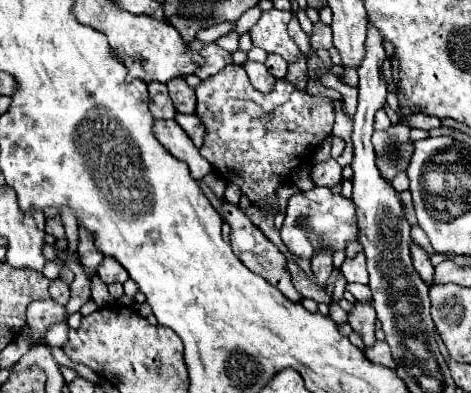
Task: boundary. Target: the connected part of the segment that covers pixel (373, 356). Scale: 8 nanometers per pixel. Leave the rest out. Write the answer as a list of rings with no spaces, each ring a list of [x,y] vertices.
[[[376,342],[372,348],[366,348],[364,354],[366,354],[366,358],[368,358],[370,362],[382,364],[382,366],[386,366],[386,368],[390,368],[390,370],[396,370],[396,362],[394,362],[394,358],[392,358],[390,348],[388,348],[386,342]]]

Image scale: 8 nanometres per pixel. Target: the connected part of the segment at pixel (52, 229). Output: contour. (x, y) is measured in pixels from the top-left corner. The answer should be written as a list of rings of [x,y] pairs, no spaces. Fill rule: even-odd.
[[[54,216],[52,220],[46,220],[46,232],[52,234],[56,240],[66,238],[66,234],[64,234],[64,224],[62,224],[60,216]]]

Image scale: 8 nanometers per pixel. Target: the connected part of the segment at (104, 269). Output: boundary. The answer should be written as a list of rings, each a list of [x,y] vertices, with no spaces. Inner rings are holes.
[[[104,258],[100,268],[98,268],[98,276],[104,284],[112,284],[112,282],[126,282],[128,280],[128,272],[124,272],[124,268],[120,264],[116,264],[116,260],[112,258]]]

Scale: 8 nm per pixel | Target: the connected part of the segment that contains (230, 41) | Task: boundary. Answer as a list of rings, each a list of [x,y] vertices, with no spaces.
[[[230,32],[230,34],[222,36],[222,38],[218,38],[216,44],[222,46],[224,50],[228,50],[228,52],[236,52],[238,50],[238,40],[240,40],[240,36],[236,32]]]

